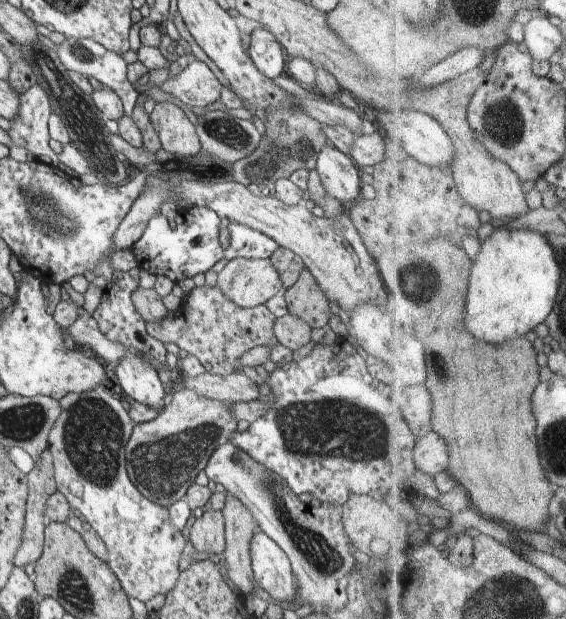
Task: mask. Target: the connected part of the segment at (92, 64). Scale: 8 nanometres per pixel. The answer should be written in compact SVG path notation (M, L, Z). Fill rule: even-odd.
M67 37L66 41L58 44L56 55L58 55L58 59L60 59L67 71L76 71L76 73L80 73L80 75L84 75L88 79L94 77L106 88L114 90L122 100L124 114L132 115L140 93L135 91L133 84L126 77L128 64L122 55L118 55L114 51L108 51L108 49L102 47L100 43L93 39L76 39L74 37Z

